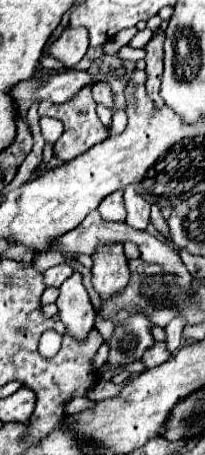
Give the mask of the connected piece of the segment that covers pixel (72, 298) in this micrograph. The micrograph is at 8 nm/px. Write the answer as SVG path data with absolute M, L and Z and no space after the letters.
M74 271L62 285L60 295L56 299L58 315L64 321L68 333L76 339L84 339L86 333L94 327L94 309L90 303L90 297L86 293L86 287L82 283L82 275Z

